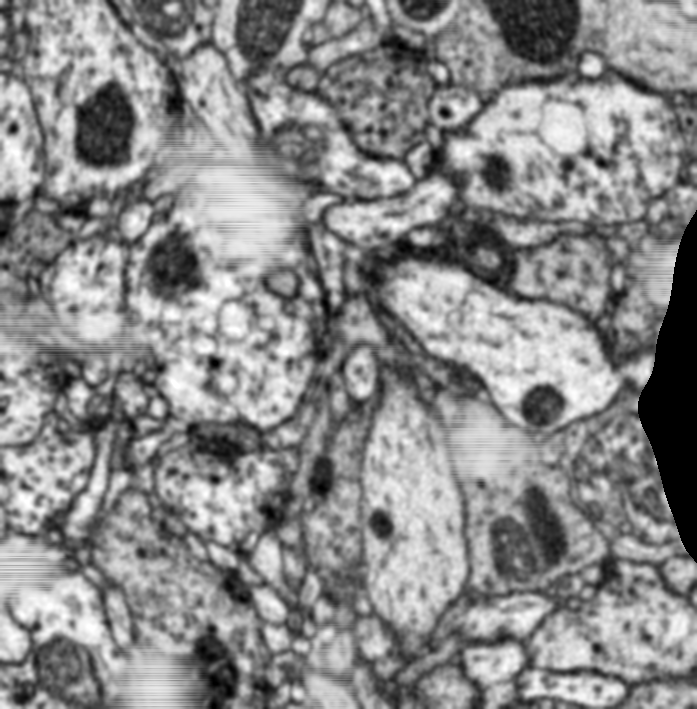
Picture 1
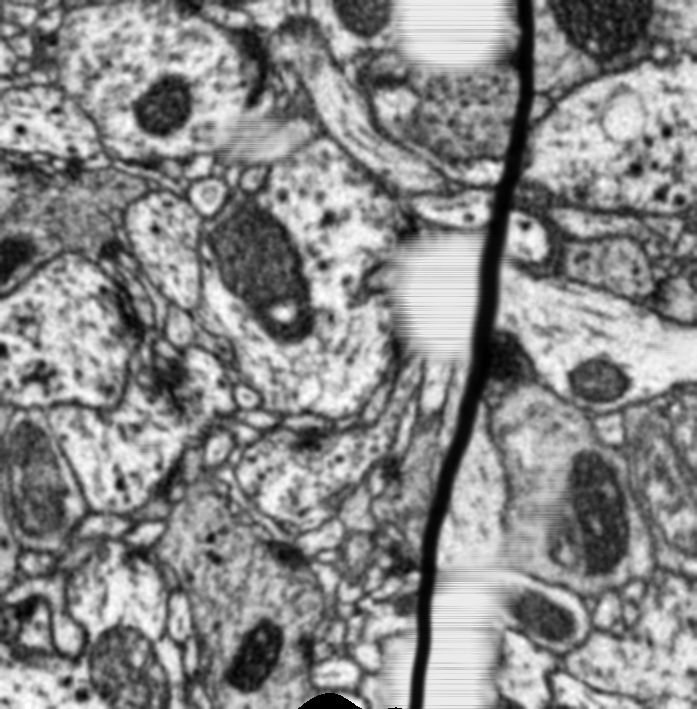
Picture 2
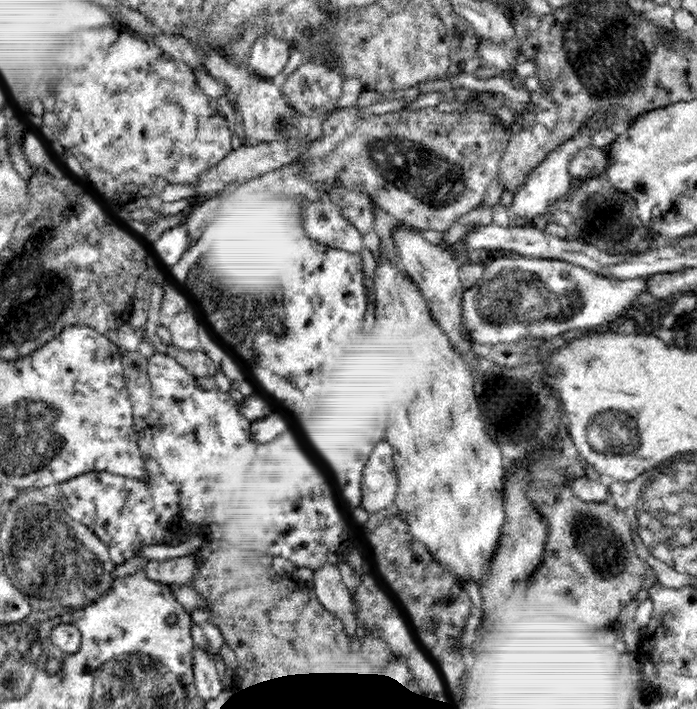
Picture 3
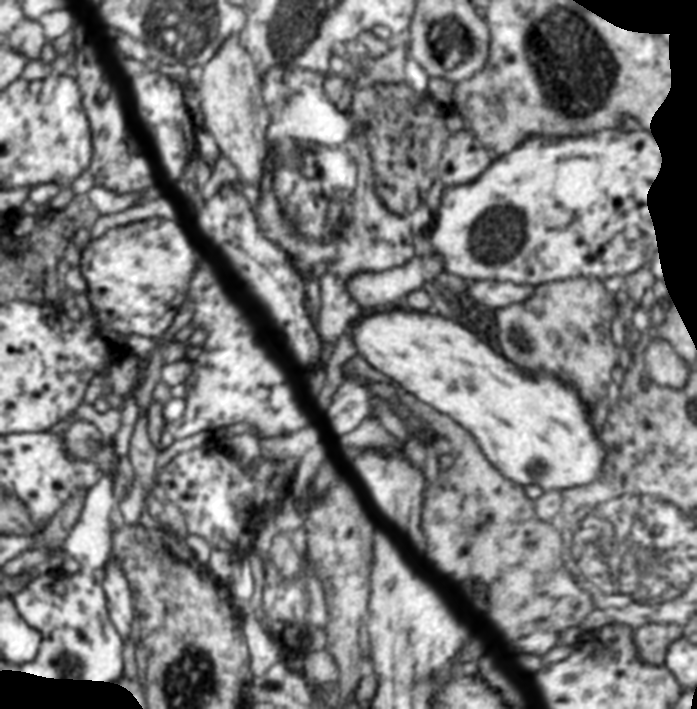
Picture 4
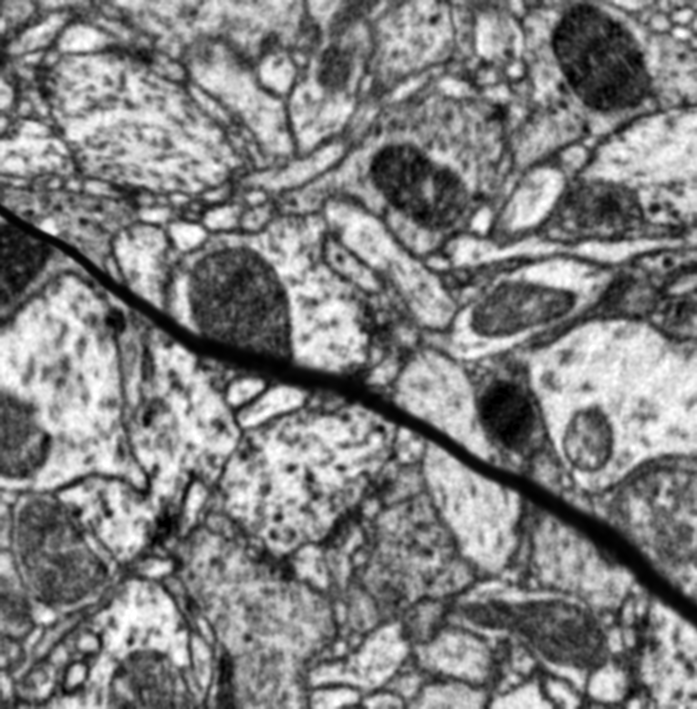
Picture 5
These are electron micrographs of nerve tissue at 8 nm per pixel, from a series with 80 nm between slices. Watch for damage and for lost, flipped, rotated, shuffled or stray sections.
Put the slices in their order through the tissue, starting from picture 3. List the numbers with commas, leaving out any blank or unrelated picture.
3, 5, 2, 1, 4

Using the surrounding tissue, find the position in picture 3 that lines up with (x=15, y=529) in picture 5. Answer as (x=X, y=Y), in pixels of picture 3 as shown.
(x=7, y=520)

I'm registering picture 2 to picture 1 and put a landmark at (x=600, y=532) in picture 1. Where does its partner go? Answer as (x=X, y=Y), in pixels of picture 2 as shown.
(x=656, y=533)

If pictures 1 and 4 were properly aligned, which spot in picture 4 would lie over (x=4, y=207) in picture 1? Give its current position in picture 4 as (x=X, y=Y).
(x=52, y=188)

